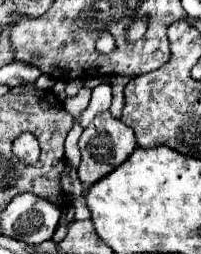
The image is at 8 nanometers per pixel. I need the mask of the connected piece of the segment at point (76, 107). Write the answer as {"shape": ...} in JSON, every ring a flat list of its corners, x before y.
{"shape":[[83,87,75,97,67,99,63,105,65,105,65,109,67,109,75,119,77,119,77,117,81,115,81,111,87,109,89,99,91,99,91,91,89,91,89,87]]}

